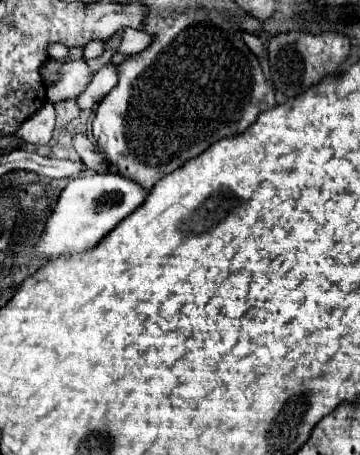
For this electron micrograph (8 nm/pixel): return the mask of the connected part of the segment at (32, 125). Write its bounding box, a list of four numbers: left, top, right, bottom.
[16,102,54,144]

